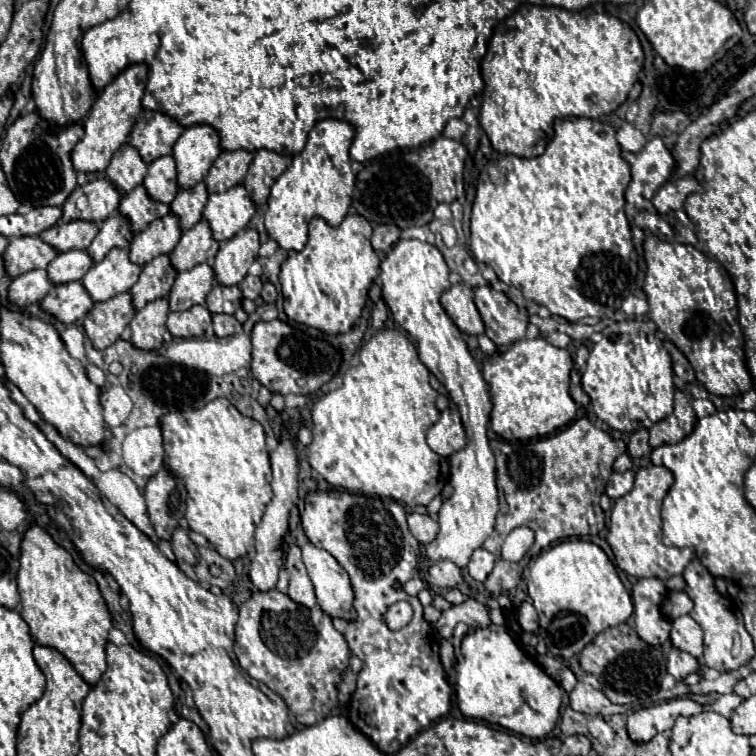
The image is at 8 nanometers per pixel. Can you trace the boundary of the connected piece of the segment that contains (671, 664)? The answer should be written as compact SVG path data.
M672 648L670 656L668 656L668 672L676 680L684 680L688 674L698 672L698 660L694 656L690 656L688 652Z

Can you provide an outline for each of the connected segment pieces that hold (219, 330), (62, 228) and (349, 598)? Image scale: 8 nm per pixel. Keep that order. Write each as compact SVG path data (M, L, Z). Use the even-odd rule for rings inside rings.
M214 314L212 322L214 322L214 332L216 332L218 338L242 332L242 324L230 314Z
M72 220L72 222L58 222L56 226L44 230L40 238L52 244L60 252L68 252L74 248L88 248L90 242L98 234L98 224L90 220Z
M306 542L302 546L302 560L314 584L318 606L330 618L354 620L354 590L346 570L336 562L336 558L326 550Z

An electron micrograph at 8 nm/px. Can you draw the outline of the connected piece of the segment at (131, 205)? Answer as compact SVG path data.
M140 184L120 200L118 212L130 220L132 232L144 230L152 220L158 220L170 214L170 206L164 202L156 202L148 196L146 188Z

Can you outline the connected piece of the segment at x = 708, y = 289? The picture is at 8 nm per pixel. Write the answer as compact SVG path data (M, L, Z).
M648 234L644 240L644 258L648 264L643 285L650 306L648 316L654 320L658 330L664 332L666 338L674 342L674 346L687 357L696 370L696 378L706 386L710 394L716 396L734 396L752 390L752 376L746 368L744 356L744 332L738 324L736 292L724 268L716 260L706 258L694 246L662 242L654 234Z

